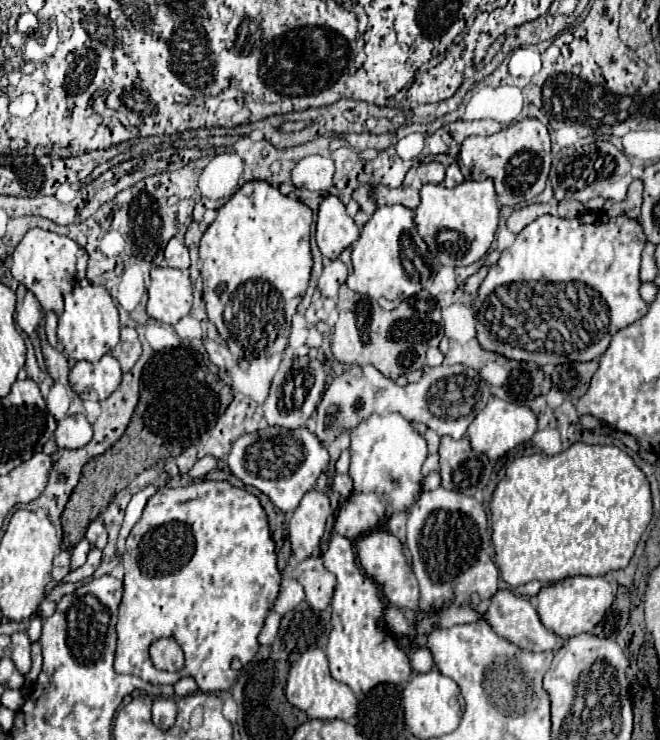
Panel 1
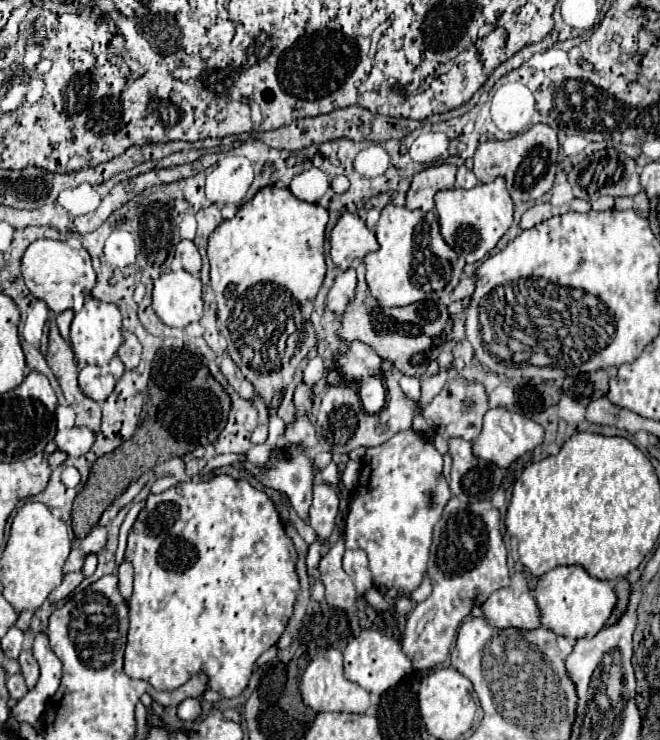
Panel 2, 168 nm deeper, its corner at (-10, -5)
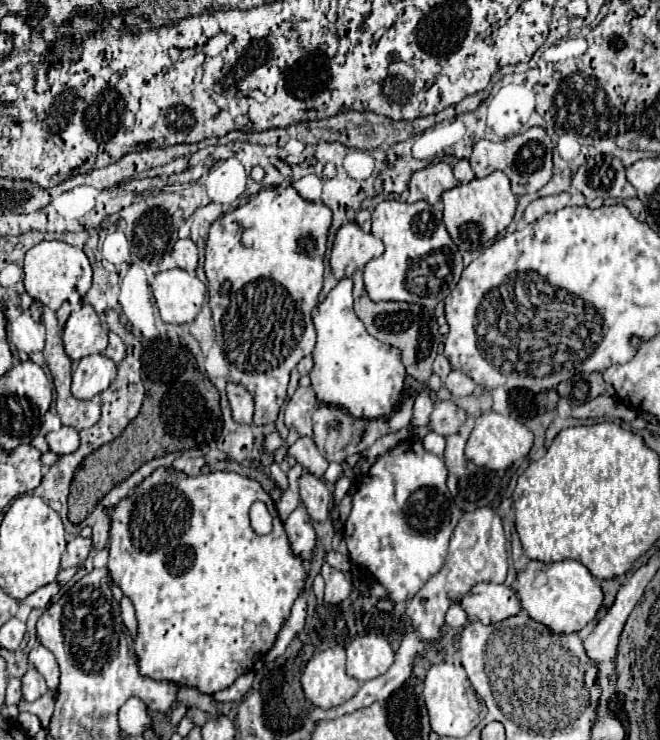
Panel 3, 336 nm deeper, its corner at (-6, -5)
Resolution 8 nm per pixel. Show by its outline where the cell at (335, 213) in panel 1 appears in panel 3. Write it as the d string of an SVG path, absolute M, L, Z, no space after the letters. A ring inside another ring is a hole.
M348 223L338 229L330 267L334 277L340 281L344 277L352 277L354 271L364 269L364 265L384 253L384 243L376 239L372 233L364 233L356 223Z

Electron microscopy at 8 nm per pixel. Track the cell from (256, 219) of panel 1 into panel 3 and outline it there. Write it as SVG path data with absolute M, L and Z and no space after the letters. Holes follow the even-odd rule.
M280 185L274 189L262 189L244 207L216 219L206 239L206 277L210 293L210 309L214 317L216 341L230 361L232 369L228 379L240 383L254 397L254 423L274 423L278 411L286 399L286 387L290 371L304 355L310 355L316 343L316 331L312 325L312 309L318 303L322 291L324 253L328 231L332 223L332 211L324 203L304 201L292 185Z

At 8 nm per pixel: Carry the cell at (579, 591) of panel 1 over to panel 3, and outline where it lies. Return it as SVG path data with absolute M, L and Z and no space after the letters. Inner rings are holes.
M528 561L524 571L518 573L516 595L520 597L522 609L526 609L526 613L534 621L546 625L554 633L580 631L586 623L590 623L596 617L602 605L600 583L580 561L558 561L558 563Z

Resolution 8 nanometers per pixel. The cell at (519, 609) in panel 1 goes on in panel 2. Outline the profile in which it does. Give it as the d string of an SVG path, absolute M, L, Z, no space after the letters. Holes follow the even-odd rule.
M512 587L498 589L482 603L482 611L486 621L498 629L540 627L540 611L530 591L514 591Z

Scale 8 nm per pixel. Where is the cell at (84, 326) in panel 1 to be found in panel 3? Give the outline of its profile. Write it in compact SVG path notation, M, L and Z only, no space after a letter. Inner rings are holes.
M84 303L78 311L72 311L64 327L64 349L74 361L104 353L108 345L108 331L100 325L96 311Z

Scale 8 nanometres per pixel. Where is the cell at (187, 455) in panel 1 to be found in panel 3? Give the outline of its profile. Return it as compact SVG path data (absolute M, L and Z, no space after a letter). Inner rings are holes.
M178 457L178 459L172 463L172 467L178 469L178 471L184 471L186 475L198 475L204 463L206 463L206 461L204 461L202 457L200 457L200 459L194 459L194 457Z

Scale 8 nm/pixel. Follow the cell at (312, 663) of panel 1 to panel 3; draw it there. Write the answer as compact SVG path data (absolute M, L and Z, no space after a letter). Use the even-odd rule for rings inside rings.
M336 645L308 661L302 673L302 687L312 705L332 709L352 699L360 689L360 681L348 677L346 651L342 645Z

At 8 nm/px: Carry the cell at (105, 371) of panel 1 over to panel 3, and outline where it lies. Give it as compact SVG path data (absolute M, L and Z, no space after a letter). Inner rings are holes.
M90 355L80 359L72 373L72 395L76 399L92 399L108 389L116 377L116 363L106 355Z

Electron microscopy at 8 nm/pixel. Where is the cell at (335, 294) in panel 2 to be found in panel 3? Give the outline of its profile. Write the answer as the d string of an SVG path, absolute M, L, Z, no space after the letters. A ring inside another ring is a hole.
M342 279L318 305L318 313L314 317L318 337L312 351L312 387L320 403L342 407L352 417L388 417L404 399L406 369L402 365L400 349L378 341L364 329L364 323L354 313L352 290L352 279Z

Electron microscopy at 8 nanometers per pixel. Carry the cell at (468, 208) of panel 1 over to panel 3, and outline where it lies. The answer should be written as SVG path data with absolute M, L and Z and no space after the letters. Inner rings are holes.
M494 171L482 179L472 179L466 185L458 185L446 191L442 195L442 203L446 229L460 251L476 251L492 245L496 235L512 223L516 211L516 195L510 189L508 177L500 171Z

